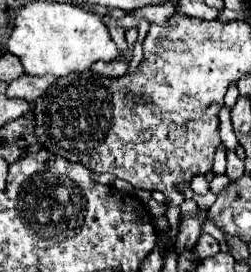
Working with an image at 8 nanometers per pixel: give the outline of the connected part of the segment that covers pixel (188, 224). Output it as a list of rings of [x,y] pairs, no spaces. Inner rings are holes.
[[[201,213],[199,217],[181,217],[179,235],[177,235],[177,241],[175,241],[175,253],[181,253],[185,249],[193,249],[195,241],[203,233],[201,223],[205,219],[207,219],[207,213]]]

